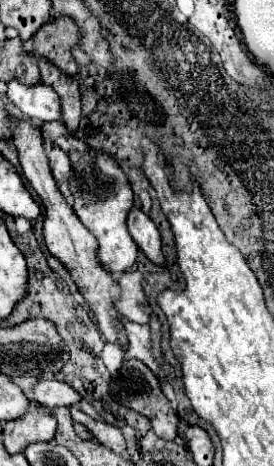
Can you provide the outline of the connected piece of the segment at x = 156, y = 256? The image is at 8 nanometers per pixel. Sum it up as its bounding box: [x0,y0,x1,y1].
[128,208,166,266]

